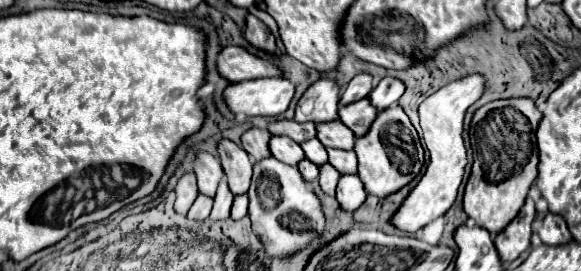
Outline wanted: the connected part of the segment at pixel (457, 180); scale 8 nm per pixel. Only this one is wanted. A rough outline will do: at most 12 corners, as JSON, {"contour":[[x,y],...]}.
{"contour":[[480,73],[420,103],[430,165],[392,223],[414,233],[452,207],[466,173],[464,115]]}

